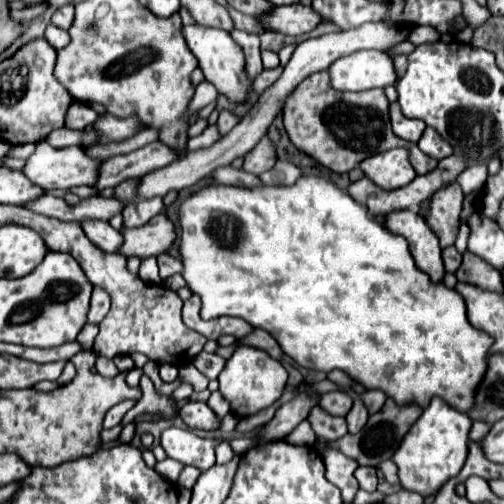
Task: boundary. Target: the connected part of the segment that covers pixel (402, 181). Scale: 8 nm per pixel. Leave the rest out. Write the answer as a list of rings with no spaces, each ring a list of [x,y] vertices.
[[[401,148],[369,156],[359,166],[369,180],[385,190],[397,190],[417,176],[407,160],[407,152]]]

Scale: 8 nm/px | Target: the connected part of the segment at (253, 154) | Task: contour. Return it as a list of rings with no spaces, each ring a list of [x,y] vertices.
[[[263,138],[251,152],[245,154],[243,158],[243,170],[249,172],[249,174],[263,174],[267,170],[273,168],[273,164],[277,162],[277,156],[275,156],[275,148],[271,146],[269,138]]]

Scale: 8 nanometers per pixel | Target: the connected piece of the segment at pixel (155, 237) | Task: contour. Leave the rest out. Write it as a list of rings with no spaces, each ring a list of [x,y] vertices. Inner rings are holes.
[[[157,214],[141,228],[121,230],[121,232],[125,236],[121,254],[123,256],[139,256],[139,258],[159,256],[159,254],[167,252],[177,238],[175,224],[165,214]]]

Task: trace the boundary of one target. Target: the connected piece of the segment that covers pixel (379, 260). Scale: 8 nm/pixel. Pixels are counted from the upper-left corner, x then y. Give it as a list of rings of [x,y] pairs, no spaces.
[[[301,176],[293,186],[263,186],[253,190],[239,188],[239,186],[221,186],[221,184],[209,186],[189,196],[181,204],[179,220],[181,220],[179,252],[183,260],[181,274],[187,286],[191,288],[191,292],[199,294],[203,300],[201,318],[205,320],[219,318],[219,316],[243,318],[251,326],[267,330],[281,344],[283,352],[291,356],[297,364],[319,372],[343,370],[367,390],[383,390],[389,398],[393,398],[401,406],[413,402],[419,408],[427,408],[431,398],[439,396],[459,412],[469,412],[473,408],[475,390],[487,372],[487,354],[493,344],[493,338],[489,338],[489,334],[469,324],[465,314],[465,302],[457,290],[447,288],[443,282],[431,282],[431,278],[413,264],[413,256],[409,254],[405,238],[389,234],[381,224],[373,222],[365,212],[365,208],[361,208],[361,204],[353,202],[347,192],[339,190],[329,180],[319,176]]]

